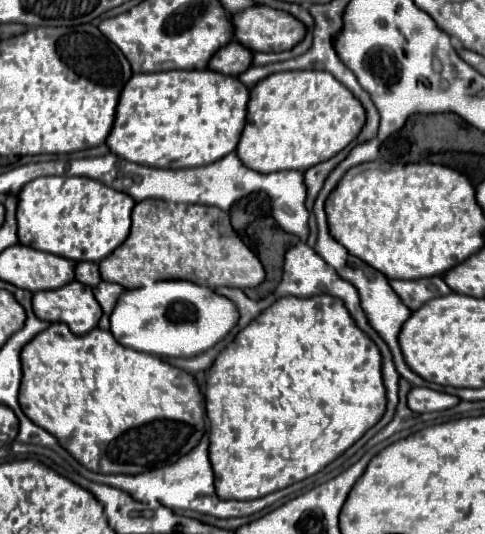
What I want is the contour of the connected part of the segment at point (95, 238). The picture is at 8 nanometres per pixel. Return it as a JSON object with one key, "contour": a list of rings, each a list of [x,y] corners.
{"contour":[[[46,176],[32,180],[18,194],[16,224],[24,246],[50,252],[74,262],[100,262],[118,248],[130,232],[134,200],[106,184],[90,178]]]}

